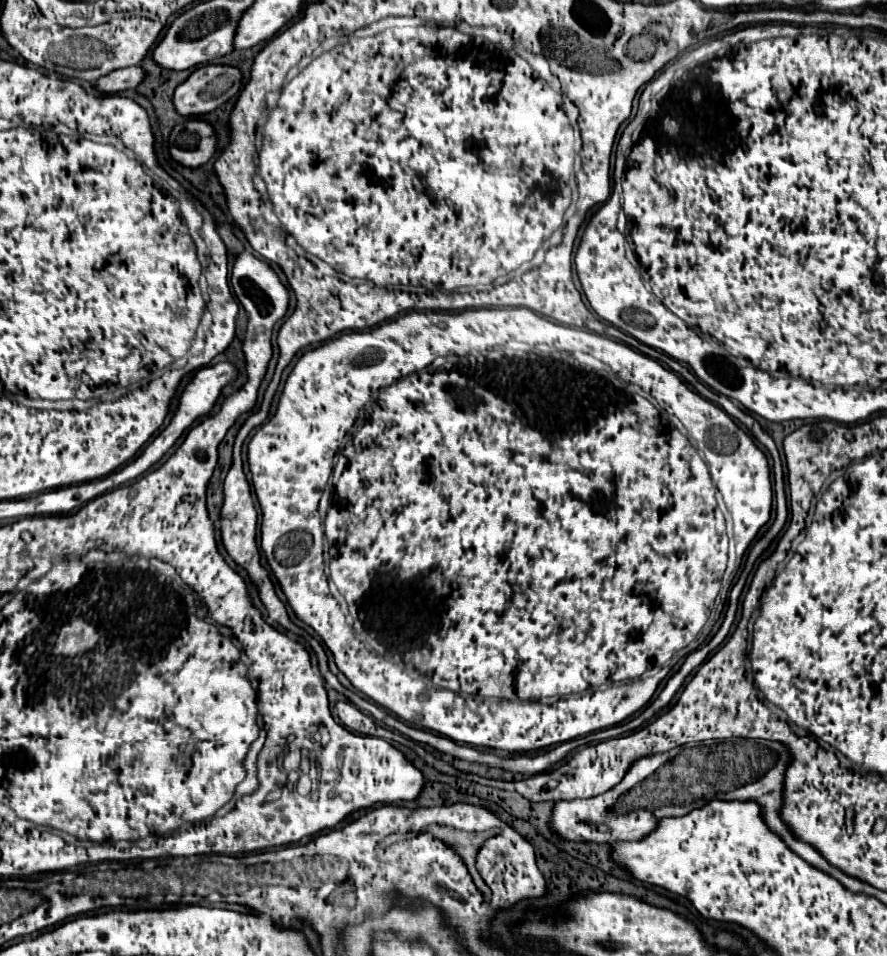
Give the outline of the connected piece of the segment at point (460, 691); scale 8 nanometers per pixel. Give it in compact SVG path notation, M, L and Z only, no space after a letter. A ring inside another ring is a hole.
M520 307L520 309L472 309L472 311L462 311L462 313L436 313L436 311L434 311L434 313L432 313L432 311L426 311L426 313L420 313L420 311L414 311L414 313L404 313L404 315L400 315L400 317L396 317L396 319L392 319L392 321L388 321L388 323L384 323L384 325L378 325L378 327L374 327L374 329L368 329L368 331L352 331L352 333L344 333L344 335L340 335L340 337L334 337L334 339L330 339L330 341L326 341L326 343L322 343L322 345L318 345L318 347L314 347L314 349L310 349L310 351L306 351L306 353L304 353L304 355L302 355L302 357L300 357L300 359L298 359L298 363L296 363L296 365L294 365L294 369L292 369L292 373L290 373L290 375L288 375L288 379L286 379L286 383L284 383L284 389L282 389L282 395L280 395L280 401L278 401L278 409L276 409L276 413L274 413L274 417L272 417L272 419L270 419L270 421L268 421L268 423L264 423L264 425L262 425L262 427L260 427L260 429L258 429L258 431L256 431L256 433L254 433L254 437L252 437L252 439L250 439L250 443L248 443L248 467L250 467L250 473L252 473L252 485L254 485L254 493L256 493L256 497L258 497L258 503L260 503L260 509L262 509L262 525L260 525L260 533L262 533L262 539L260 539L260 547L262 547L262 553L264 553L264 555L266 555L266 561L268 561L268 567L270 567L270 569L272 569L272 573L274 573L274 577L276 577L276 581L278 581L278 583L280 583L280 587L282 587L282 593L284 593L284 595L286 595L286 601L288 601L288 605L290 605L290 607L292 607L292 611L294 611L294 613L296 613L296 617L298 617L298 619L300 619L300 621L304 621L304 623L306 623L306 625L310 625L310 627L312 627L312 629L314 629L314 631L316 631L316 635L318 635L318 637L320 637L320 639L322 639L322 643L324 643L324 645L326 645L326 647L328 647L328 649L330 649L330 651L332 651L332 655L334 655L334 663L336 663L336 667L338 667L338 669L340 669L340 671L342 671L342 673L344 673L344 675L346 675L346 677L348 677L348 681L350 681L350 683L352 683L352 685L354 685L354 689L358 689L358 691L360 691L360 693L364 693L364 695L366 695L366 697L370 697L370 699L372 699L372 701L374 701L374 703L376 703L376 705L380 705L380 707L384 707L384 709L388 709L388 711L390 711L390 713L394 713L394 715L396 715L396 717L398 717L398 719L402 719L402 721L406 721L406 723L412 723L412 725L418 725L418 727L422 727L422 729L428 729L428 731L436 731L436 733L440 733L440 735L444 735L444 737L450 737L450 739L452 739L452 741L456 741L456 743L468 743L468 745L478 745L478 747L490 747L490 749L502 749L502 751L508 751L508 753L514 753L514 751L536 751L536 749L542 749L542 747L550 747L550 745L556 745L556 743L564 743L564 741L570 741L570 739L576 739L576 737L582 737L582 735L588 735L588 733L592 733L592 731L598 731L598 729L606 729L606 727L614 727L614 725L618 725L618 723L622 723L622 721L626 721L626 719L628 719L628 717L632 717L632 715L634 715L634 713L636 713L636 711L640 711L640 709L642 709L642 707L644 707L644 705L646 705L646 703L648 703L648 701L650 701L650 699L652 699L652 695L654 695L654 693L656 693L656 689L658 689L658 685L660 685L660 681L662 681L662 679L664 679L664 677L666 677L666 675L668 675L668 673L670 673L670 669L672 669L672 667L674 667L674 663L676 663L676 661L678 661L678 659L676 659L676 657L672 657L672 655L674 655L674 653L676 653L676 651L680 651L680 649L684 649L684 647L686 647L686 645L690 645L690 643L692 643L692 641L694 641L694 639L696 639L696 637L698 637L698 633L700 633L700 631L702 631L702 627L704 627L704 623L706 623L706 619L708 619L708 615L710 615L710 611L712 611L712 607L714 607L714 599L715 599L715 601L716 601L716 598L722 598L722 597L718 597L718 595L719 595L719 593L720 593L720 589L721 589L721 580L722 580L722 578L723 578L723 577L724 577L724 576L725 576L725 577L727 577L727 578L729 578L729 580L730 580L730 581L728 581L728 582L729 582L729 583L731 583L731 586L732 586L732 580L733 580L733 578L734 578L734 575L735 575L735 573L736 573L736 569L737 569L737 566L727 566L727 561L728 561L728 535L727 535L727 534L726 534L726 521L725 521L725 518L724 518L724 515L722 515L722 511L720 511L720 509L718 509L718 503L716 503L716 487L714 487L714 485L710 485L710 475L712 475L712 479L714 479L714 481L718 481L718 491L720 491L720 493L722 493L722 497L724 497L724 501L726 501L726 507L728 507L728 511L730 511L730 513L732 513L732 519L734 519L734 541L736 541L736 555L738 555L738 559L742 559L742 555L744 555L744 551L746 551L746 549L748 549L748 547L750 547L750 543L752 543L752 541L754 541L754 537L756 537L756 535L758 535L758 531L760 531L760 529L762 529L762 527L764 527L764 525L766 525L766 523L768 523L768 519L770 519L770 509L772 509L772 483L770 483L770 469L768 469L768 461L766 461L766 455L764 455L764 453L762 453L762 451L760 451L760 449L758 449L758 447L756 447L756 443L754 443L754 441L752 441L752 437L750 437L750 435L748 435L748 433L746 433L746 431L744 431L744 429L742 429L742 427L740 427L740 425L738 425L738 423L736 423L736 421L734 421L734 419L732 419L732 417L730 417L730 415L726 415L726 413L724 413L724 409L720 409L720 407L716 407L716 405L714 405L714 403L710 403L710 401L706 401L706 399L704 399L704 397L700 397L700 395L698 395L698 393L694 393L694 391L690 391L690 388L689 388L689 387L688 387L688 385L687 385L687 384L686 384L686 383L685 383L685 382L684 382L684 381L683 381L683 382L682 382L682 379L681 379L681 378L680 378L680 377L679 377L679 376L678 376L678 375L674 375L674 373L672 373L672 371L668 371L668 369L664 369L664 367L662 367L662 365L660 365L660 363L656 363L656 361L654 361L654 359L650 359L650 357L646 357L646 355L642 355L642 353L638 353L638 351L634 351L634 349L630 349L630 347L628 347L628 345L624 345L624 343L618 343L618 341L614 341L614 339L608 339L608 337L602 337L602 335L596 335L596 333L592 333L592 331L584 331L584 329L574 329L574 327L566 327L566 325L560 325L560 323L552 323L552 321L548 321L548 319L546 319L546 317L542 317L542 315L538 315L538 313L534 313L534 311L530 311L530 309L524 309L524 307ZM508 341L522 341L522 343L528 343L528 345L538 345L538 343L546 343L546 345L538 345L538 347L530 347L530 349L526 349L526 351L514 351L514 349L496 349L496 351L490 351L490 353L470 353L470 357L444 357L444 355L462 355L462 353L464 353L464 351L470 351L470 349L492 349L492 347L496 347L496 345L504 345L504 343L508 343ZM566 351L584 351L584 353L588 353L588 355L592 355L592 357L596 357L596 359L600 359L600 361L604 361L604 363L608 363L608 365L610 365L610 367L612 367L612 369L614 369L614 371L616 371L616 373L618 373L618 375L620 375L620 377L622 377L622 379L624 379L624 381L620 381L620 377L618 377L618 375L616 375L616 373L612 373L612 371L606 371L606 369L598 369L598 373L596 373L596 367L590 367L590 365L582 365L582 363L580 363L580 361L576 361L576 359L574 359L574 357L572 357L572 353L566 353ZM630 383L636 383L636 385L638 385L638 387L640 387L640 389L644 389L644 391L648 391L648 393L652 393L652 395L654 395L654 397L656 397L656 401L658 401L658 407L660 407L660 409L658 409L658 407L654 407L654 405L652 405L652 403L650 403L650 401L648 401L648 399L644 399L644 397L642 397L642 395L638 395L638 393L636 393L636 391L634 391L634 389L632 389L632 385L630 385ZM360 409L364 409L364 413L366 413L366 417L364 417L364 423L362 423L362 425L358 425L358 431L356 431L356 433L354 433L354 437L348 437L348 441L346 441L346 447L342 447L342 451L340 451L340 453L338 453L338 452L337 452L337 451L338 451L338 445L340 445L340 441L342 441L342 437L344 437L344 435L346 435L346 434L347 434L347 433L348 433L348 432L349 432L349 431L350 431L350 429L351 429L351 428L352 428L352 427L353 427L353 425L354 425L354 421L356 421L356 413L358 413L358 411L360 411ZM668 413L670 413L670 415L676 415L676 417L678 417L678 419L680 419L680 421L682 421L682 423L684 423L684 427L686 427L686 429L688 429L688 433L690 433L690 437L694 437L694 441L698 441L698 449L702 449L702 453L704 453L704 459L706 459L706 463L708 463L708 467L710 467L710 473L706 473L706 463L704 463L704 461L702 461L702 457L700 457L700 455L698 455L698 451L696 451L696 449L694 449L694 447L692 447L692 443L690 443L690 441L688 441L688 437L686 437L686 435L682 435L682 433L680 433L680 431L678 431L678 429L676 429L676 427L674 427L674 425L672 425L672 421L670 421L670 417L668 417ZM331 474L332 474L332 485L334 485L334 495L336 495L336 497L334 497L334 499L332 499L332 505L330 505L330 507L328 507L328 513L326 513L326 529L323 529L323 520L322 520L322 518L321 518L321 516L320 516L320 515L318 515L318 501L320 501L320 493L322 493L322 491L324 491L324 487L326 487L326 485L327 485L327 483L328 483L328 481L329 481L329 479L330 479L330 477L331 477ZM324 535L328 535L328 543L330 543L330 555L332 555L332 559L330 559L330 579L332 579L332 581L334 581L334 585L336 585L336 587L338 587L338 591L340 591L340 593L342 593L342 595L341 595L341 594L337 594L337 595L330 595L330 589L328 589L328 579L326 579L326 575L324 575L324 569L322 569L322 565L324 565L324 558L323 558L323 538L324 538ZM452 589L458 589L458 597L462 597L462 599L444 599L444 597L446 597L446 593L448 593L448 591L452 591ZM349 607L350 607L350 609L352 609L352 613L356 613L356 615L358 615L358 619L360 619L360 623L362 623L362 627L364 627L364 631L366 631L366 633L368 633L368 637L370 637L370 639L376 639L376 641L378 641L378 643L380 643L380 645L384 645L384 647L386 647L386 649L387 649L387 650L386 650L386 653L387 653L387 654L388 654L388 655L389 655L389 653L392 653L392 655L400 655L400 659L398 659L398 663L396 663L396 665L394 665L394 663L390 663L390 661L386 661L386 659L382 659L382 657L370 657L370 653L366 653L366 649L364 649L364 645L362 645L362 643L360 643L360 641L358 641L358 638L359 638L359 635L358 635L358 636L357 636L357 635L356 635L356 637L354 637L354 631L352 631L352 633L350 633L350 631L348 631L348 624L349 624L349 625L350 625L350 626L352 626L352 625L354 625L354 624L352 624L352 623L350 623L350 622L353 622L353 621L354 621L354 620L353 620L353 619L352 619L352 616L351 616L351 615L350 615L350 613L349 613ZM492 609L506 609L506 613L496 613L496 615L492 615L492 613L490 613L490 611L492 611ZM402 669L404 669L404 671L406 671L406 673L408 673L408 671L410 671L410 669L412 669L412 673L414 673L414 677L422 677L422 681L424 681L424 683L430 683L430 679L432 679L432 677L434 677L434 681L438 681L438 685L426 685L426 689L422 689L422 681L420 681L420 679L412 679L412 677L410 677L410 675L406 675L406 673L404 673L404 671L402 671Z

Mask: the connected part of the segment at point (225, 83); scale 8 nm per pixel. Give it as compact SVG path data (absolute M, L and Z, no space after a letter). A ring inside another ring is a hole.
M202 65L174 91L174 109L184 115L204 115L242 89L242 73L228 65Z

